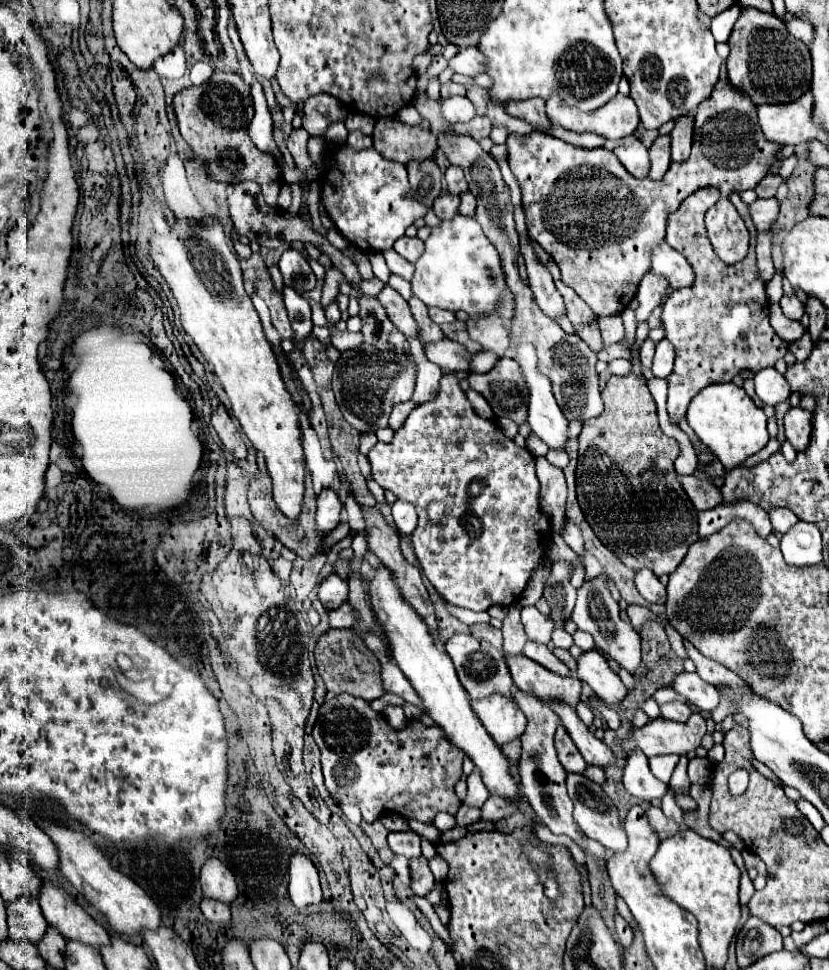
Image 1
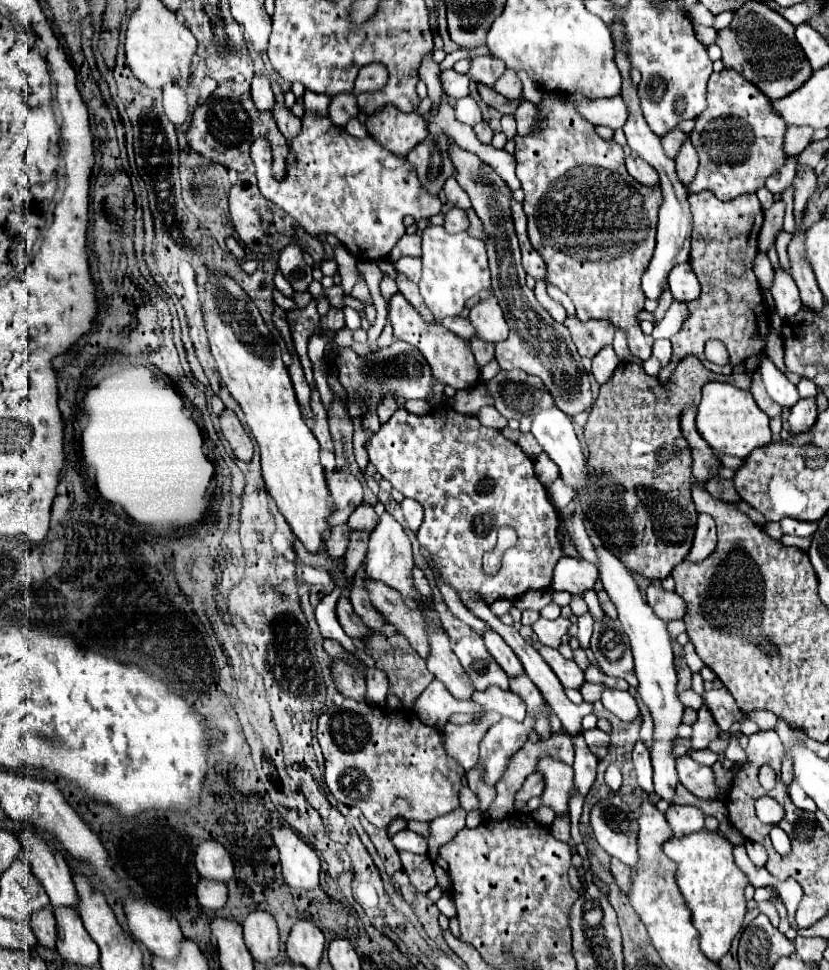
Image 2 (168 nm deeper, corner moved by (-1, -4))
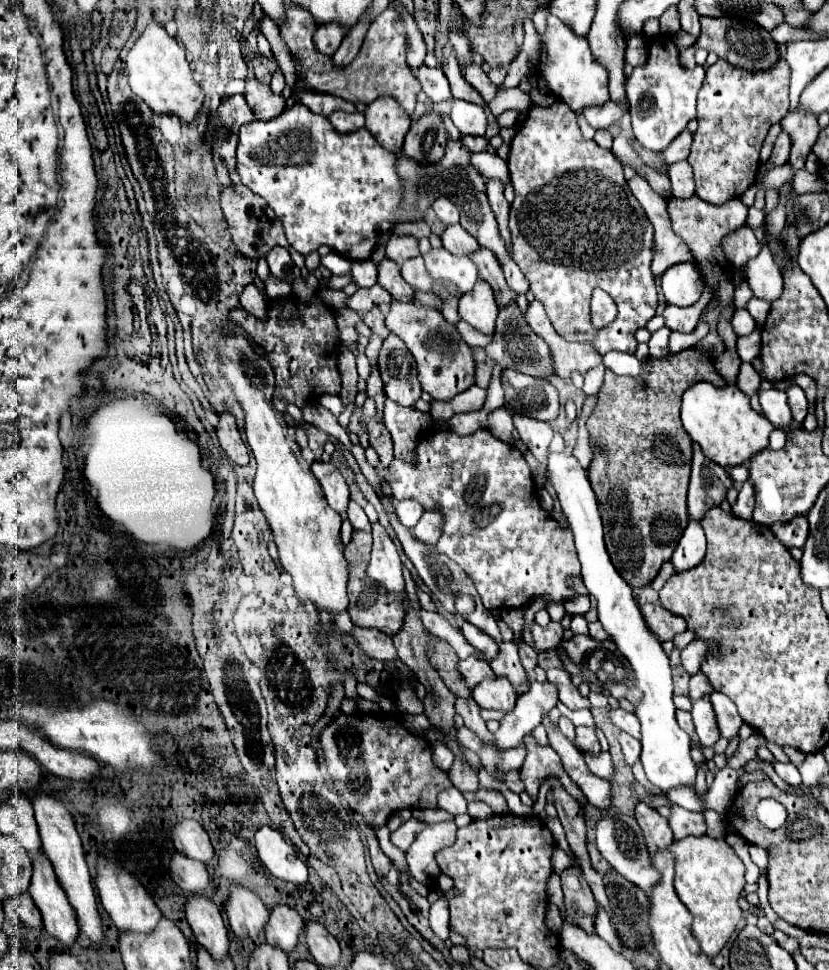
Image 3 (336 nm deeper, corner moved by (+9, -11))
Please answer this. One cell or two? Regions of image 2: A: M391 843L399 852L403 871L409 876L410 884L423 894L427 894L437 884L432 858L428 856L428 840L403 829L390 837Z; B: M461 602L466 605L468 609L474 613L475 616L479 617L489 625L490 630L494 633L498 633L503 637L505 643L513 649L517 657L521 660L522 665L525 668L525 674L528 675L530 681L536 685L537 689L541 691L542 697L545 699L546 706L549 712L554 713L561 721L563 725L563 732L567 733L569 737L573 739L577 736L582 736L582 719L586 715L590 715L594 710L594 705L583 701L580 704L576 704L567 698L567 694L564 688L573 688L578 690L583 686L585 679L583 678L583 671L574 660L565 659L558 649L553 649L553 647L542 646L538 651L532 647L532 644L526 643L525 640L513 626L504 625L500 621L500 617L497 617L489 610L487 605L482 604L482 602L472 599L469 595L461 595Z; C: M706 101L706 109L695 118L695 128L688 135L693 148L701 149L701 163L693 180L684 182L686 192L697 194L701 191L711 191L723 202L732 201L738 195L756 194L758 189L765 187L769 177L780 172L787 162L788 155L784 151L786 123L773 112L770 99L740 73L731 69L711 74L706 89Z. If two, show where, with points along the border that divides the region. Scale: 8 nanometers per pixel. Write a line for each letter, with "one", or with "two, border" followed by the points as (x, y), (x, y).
A: two, border (399, 852), (410, 851), (416, 854), (427, 855)
B: two, border (538, 651), (551, 670), (563, 688)
C: one

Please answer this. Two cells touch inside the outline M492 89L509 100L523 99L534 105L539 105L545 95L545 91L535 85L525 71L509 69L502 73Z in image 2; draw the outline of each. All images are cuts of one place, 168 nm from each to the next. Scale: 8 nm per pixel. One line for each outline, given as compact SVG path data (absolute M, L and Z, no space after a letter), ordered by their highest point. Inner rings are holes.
M506 69L501 77L497 79L492 89L496 93L503 95L503 97L509 98L509 100L523 99L521 83L517 72Z
M518 71L517 76L520 78L522 82L522 98L529 103L533 103L534 105L539 105L539 103L543 100L543 96L545 95L545 91L541 89L539 86L535 85L525 71Z

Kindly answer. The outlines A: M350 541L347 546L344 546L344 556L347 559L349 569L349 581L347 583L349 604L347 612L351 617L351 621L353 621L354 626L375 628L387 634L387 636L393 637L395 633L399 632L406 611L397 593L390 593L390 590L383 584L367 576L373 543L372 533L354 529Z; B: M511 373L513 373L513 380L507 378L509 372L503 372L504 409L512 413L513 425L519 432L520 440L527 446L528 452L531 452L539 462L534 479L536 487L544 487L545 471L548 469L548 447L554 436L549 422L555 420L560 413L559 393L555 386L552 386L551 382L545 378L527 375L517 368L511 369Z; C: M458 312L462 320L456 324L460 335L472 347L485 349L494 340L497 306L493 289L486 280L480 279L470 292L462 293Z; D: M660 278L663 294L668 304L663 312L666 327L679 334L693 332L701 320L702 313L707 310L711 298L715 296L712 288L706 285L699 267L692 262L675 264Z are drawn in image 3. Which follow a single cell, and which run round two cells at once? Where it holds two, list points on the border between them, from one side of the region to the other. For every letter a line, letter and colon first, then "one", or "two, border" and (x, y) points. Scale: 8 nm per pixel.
A: one
B: two, border (512, 413), (519, 412), (548, 423)
C: two, border (462, 320), (483, 332), (493, 333)
D: two, border (705, 284), (700, 296), (693, 304), (687, 307), (668, 305)

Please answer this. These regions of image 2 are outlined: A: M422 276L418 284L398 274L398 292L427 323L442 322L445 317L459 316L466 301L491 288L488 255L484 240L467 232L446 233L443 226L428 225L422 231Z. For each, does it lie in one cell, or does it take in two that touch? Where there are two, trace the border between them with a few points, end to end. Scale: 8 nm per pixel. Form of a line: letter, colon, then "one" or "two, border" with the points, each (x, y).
A: two, border (418, 284), (417, 286), (424, 305), (433, 316), (434, 321)

